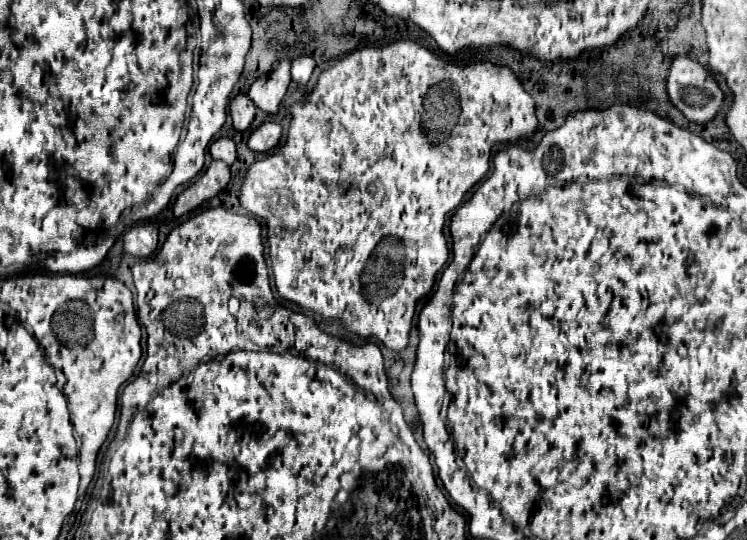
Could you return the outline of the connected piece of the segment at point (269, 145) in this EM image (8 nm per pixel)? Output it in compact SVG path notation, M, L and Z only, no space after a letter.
M264 123L260 125L248 139L248 147L256 153L266 153L280 143L282 127L278 123Z

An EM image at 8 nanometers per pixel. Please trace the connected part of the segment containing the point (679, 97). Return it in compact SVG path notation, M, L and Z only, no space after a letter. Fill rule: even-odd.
M676 55L670 67L670 75L668 75L668 95L670 101L682 111L682 115L694 123L710 123L716 119L718 111L722 109L722 105L726 103L726 95L722 93L718 81L714 79L714 75L696 59L690 59L688 55Z

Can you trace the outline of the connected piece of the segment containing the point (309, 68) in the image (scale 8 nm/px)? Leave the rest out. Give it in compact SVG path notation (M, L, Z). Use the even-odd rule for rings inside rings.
M298 57L298 59L294 59L292 61L292 79L298 81L298 83L302 83L302 85L306 85L308 79L310 79L310 75L312 75L312 71L314 71L314 65L316 63L310 57Z

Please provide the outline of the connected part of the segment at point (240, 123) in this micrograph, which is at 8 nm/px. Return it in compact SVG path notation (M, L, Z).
M238 95L230 103L230 115L232 115L232 121L234 121L234 129L238 133L244 133L254 121L256 105L252 105L252 99L248 95Z

